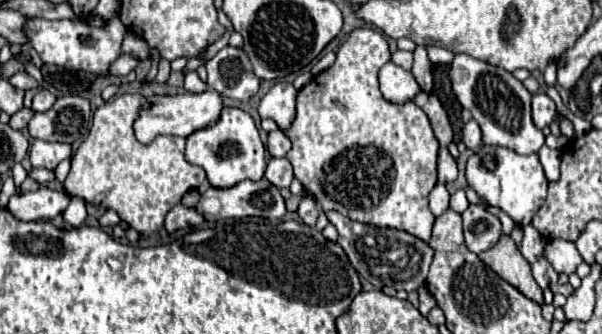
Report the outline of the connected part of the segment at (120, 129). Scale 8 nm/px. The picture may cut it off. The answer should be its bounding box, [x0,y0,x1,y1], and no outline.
[64,94,206,234]

